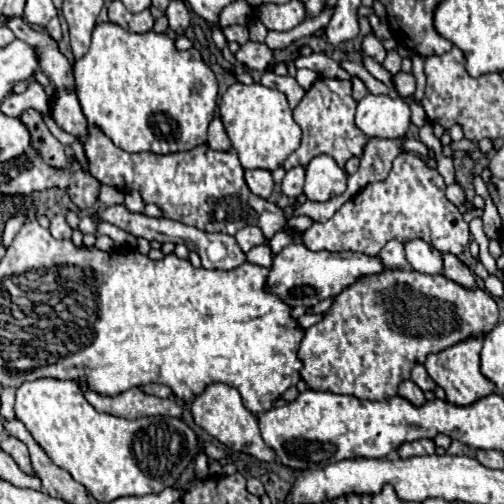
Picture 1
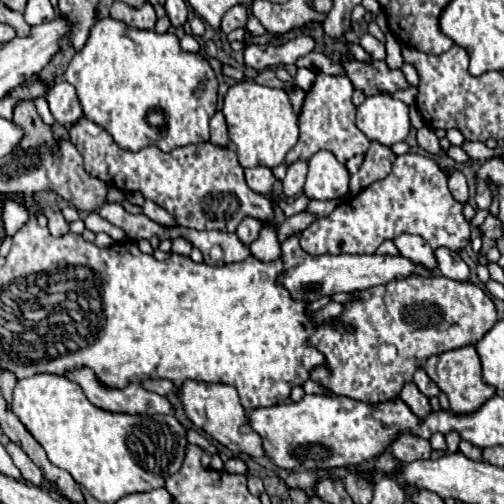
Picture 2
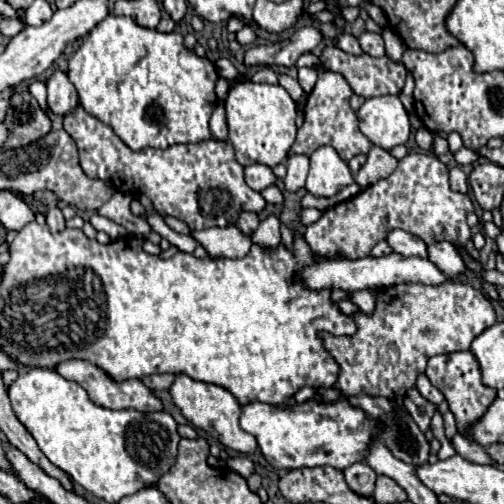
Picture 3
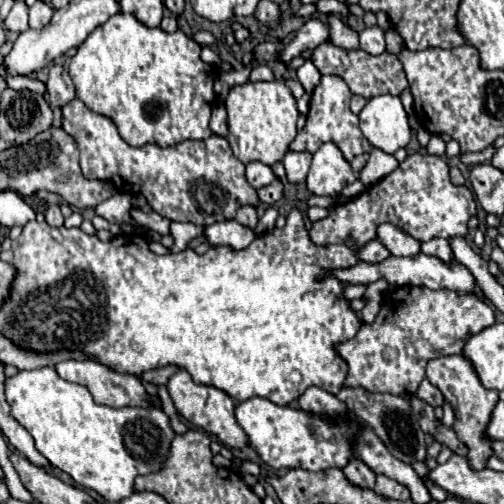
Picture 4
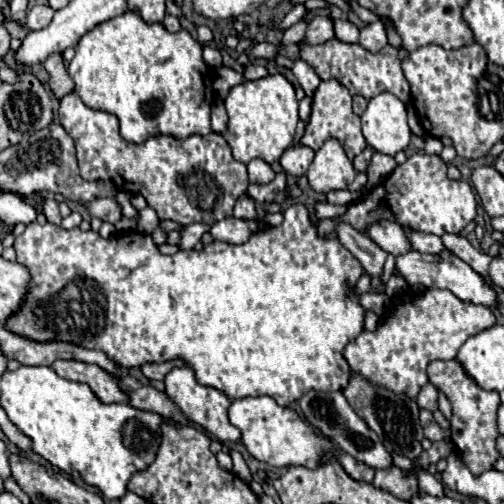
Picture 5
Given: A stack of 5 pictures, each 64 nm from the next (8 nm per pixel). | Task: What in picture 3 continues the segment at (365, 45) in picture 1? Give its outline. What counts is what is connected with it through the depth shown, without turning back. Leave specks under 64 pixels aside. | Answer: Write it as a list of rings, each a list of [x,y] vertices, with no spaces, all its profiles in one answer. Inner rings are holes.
[[[366,30],[358,40],[360,40],[360,46],[362,46],[362,50],[366,54],[370,54],[374,58],[384,56],[384,40],[382,40],[380,34],[374,34],[374,32],[368,32]]]

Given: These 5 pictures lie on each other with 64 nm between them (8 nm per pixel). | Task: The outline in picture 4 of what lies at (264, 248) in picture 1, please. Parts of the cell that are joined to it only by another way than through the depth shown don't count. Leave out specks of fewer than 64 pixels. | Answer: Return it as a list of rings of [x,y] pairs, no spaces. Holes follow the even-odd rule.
[[[270,207],[268,210],[266,210],[263,217],[259,219],[257,226],[259,228],[256,228],[256,230],[264,230],[265,234],[272,232],[272,230],[276,227],[275,222],[278,215],[278,211],[275,208]]]

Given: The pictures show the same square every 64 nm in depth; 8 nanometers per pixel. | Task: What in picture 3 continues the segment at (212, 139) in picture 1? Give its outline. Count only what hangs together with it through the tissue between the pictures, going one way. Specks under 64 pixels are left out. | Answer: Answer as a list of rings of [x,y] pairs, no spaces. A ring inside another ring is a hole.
[[[222,102],[214,108],[214,114],[210,118],[210,130],[212,130],[212,138],[216,138],[216,140],[226,140],[226,136],[228,136],[226,112],[224,112],[224,104]]]

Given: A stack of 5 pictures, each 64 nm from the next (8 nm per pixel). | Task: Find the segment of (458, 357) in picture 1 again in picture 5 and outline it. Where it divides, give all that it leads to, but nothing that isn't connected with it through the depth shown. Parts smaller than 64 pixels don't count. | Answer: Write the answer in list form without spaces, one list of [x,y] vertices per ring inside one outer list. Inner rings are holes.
[[[436,360],[428,366],[428,378],[430,382],[446,394],[446,398],[452,404],[452,418],[450,418],[450,432],[452,432],[452,444],[458,454],[458,458],[466,464],[466,468],[480,476],[486,470],[494,468],[494,462],[500,458],[500,452],[496,450],[496,438],[498,438],[498,408],[500,408],[500,396],[498,392],[482,390],[474,380],[468,380],[464,376],[464,370],[456,360]]]

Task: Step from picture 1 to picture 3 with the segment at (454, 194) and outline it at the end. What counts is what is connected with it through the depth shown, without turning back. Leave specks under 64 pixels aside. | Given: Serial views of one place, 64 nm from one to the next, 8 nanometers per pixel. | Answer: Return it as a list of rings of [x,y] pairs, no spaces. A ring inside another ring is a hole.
[[[452,168],[452,170],[450,170],[450,186],[452,186],[452,190],[468,192],[468,180],[466,180],[466,174],[464,174],[460,168]]]

